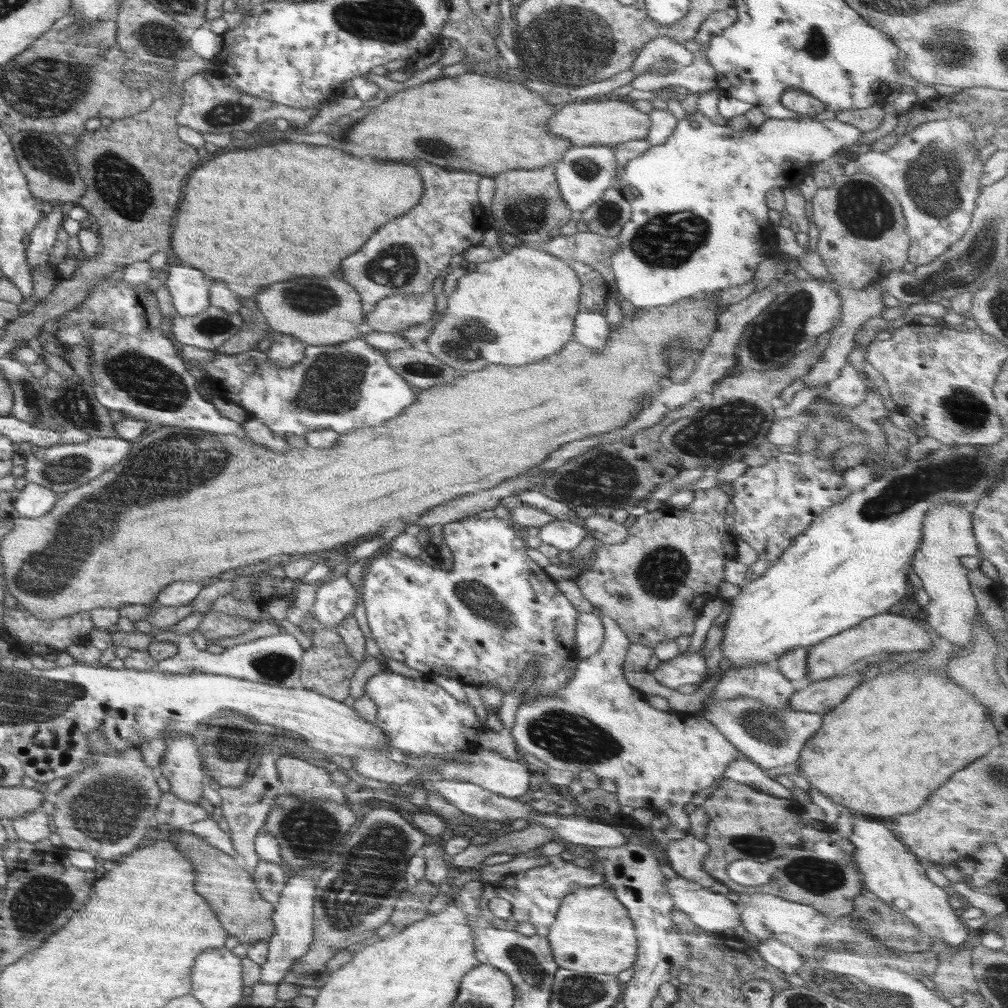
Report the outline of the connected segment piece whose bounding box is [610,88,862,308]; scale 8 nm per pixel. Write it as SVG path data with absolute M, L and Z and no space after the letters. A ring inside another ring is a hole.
M791 88L784 94L781 94L781 103L786 109L798 115L798 120L794 119L767 119L760 128L748 128L742 131L732 130L727 125L716 125L706 120L700 112L692 112L691 115L679 120L676 129L670 136L658 146L650 146L650 148L641 154L638 158L633 158L624 165L623 170L616 177L619 185L618 190L624 195L624 198L630 203L631 217L630 220L622 227L620 234L616 236L621 244L619 249L612 254L612 263L615 274L615 284L618 292L621 294L621 300L631 302L637 308L648 308L658 306L668 306L682 300L697 295L710 294L711 292L730 288L744 284L753 278L754 273L766 258L775 252L775 246L769 245L770 230L766 230L768 226L772 226L768 219L767 212L769 207L766 202L766 193L775 188L798 187L799 183L809 174L812 173L812 166L817 162L834 162L840 157L851 154L853 149L861 142L861 131L854 126L840 122L840 120L814 120L819 111L822 109L822 102L815 96L800 90L799 88ZM696 122L698 126L694 128L692 123Z

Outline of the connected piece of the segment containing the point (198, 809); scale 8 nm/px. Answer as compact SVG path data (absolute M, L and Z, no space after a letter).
M164 793L157 806L156 823L169 828L184 828L186 825L199 820L212 819L212 814L201 807L199 803L191 803L172 793Z

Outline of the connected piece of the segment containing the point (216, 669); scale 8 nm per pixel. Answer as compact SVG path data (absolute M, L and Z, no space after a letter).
M158 630L152 634L154 641L173 642L178 647L174 656L158 660L157 666L163 671L210 673L261 682L262 684L280 685L284 688L294 688L301 685L303 681L304 668L301 662L305 650L294 635L285 631L277 635L254 639L248 643L234 645L231 648L226 648L220 654L199 650L194 645L192 636L189 633L174 634L168 630Z

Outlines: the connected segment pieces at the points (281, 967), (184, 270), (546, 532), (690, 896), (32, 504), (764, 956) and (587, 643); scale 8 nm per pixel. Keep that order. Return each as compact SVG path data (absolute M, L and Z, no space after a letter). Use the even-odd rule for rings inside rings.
M300 871L287 878L286 884L280 893L279 901L274 905L272 915L274 935L271 935L269 952L266 963L259 967L258 981L264 984L280 984L296 960L302 958L314 940L313 908L314 893L317 882L316 871Z
M172 262L162 277L178 315L194 316L211 305L208 286L212 282L208 282L200 270Z
M554 520L554 522L540 527L537 537L544 544L555 546L560 551L571 551L584 540L586 535L587 530L581 521Z
M678 874L663 884L672 895L675 910L686 913L703 930L724 933L728 928L734 930L740 926L740 909L729 896L718 894Z
M29 483L24 488L18 489L14 497L14 512L19 517L44 516L56 502L54 491Z
M761 940L758 944L759 959L782 970L785 974L796 975L802 968L802 958L788 944L778 940Z
M596 611L591 613L578 613L575 626L577 654L580 658L596 654L601 649L605 637L605 630Z

